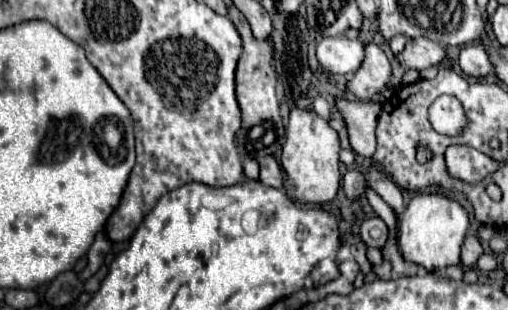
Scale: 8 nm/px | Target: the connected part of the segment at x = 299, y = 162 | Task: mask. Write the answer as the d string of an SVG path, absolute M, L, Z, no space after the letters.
M297 103L289 111L289 123L285 133L285 145L281 155L281 165L287 173L287 179L297 187L295 197L303 203L327 203L333 201L339 189L341 173L339 173L339 151L341 141L339 133L329 127L325 119L321 119L311 105L299 107Z

